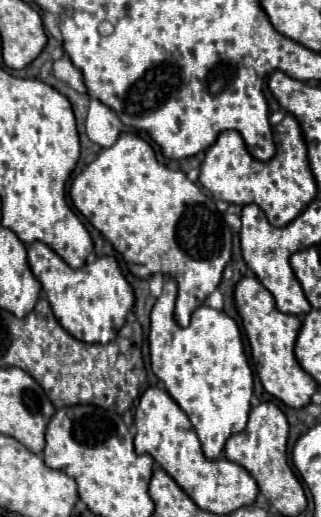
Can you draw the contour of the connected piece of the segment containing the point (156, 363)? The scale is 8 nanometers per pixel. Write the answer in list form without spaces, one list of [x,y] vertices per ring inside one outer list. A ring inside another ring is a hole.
[[[170,278],[163,285],[163,295],[153,305],[149,331],[151,369],[165,383],[167,393],[187,413],[205,457],[219,459],[225,441],[247,425],[249,403],[253,397],[253,371],[243,351],[239,327],[223,311],[201,305],[193,313],[189,327],[181,329],[175,323],[170,310],[177,291],[176,281]]]

